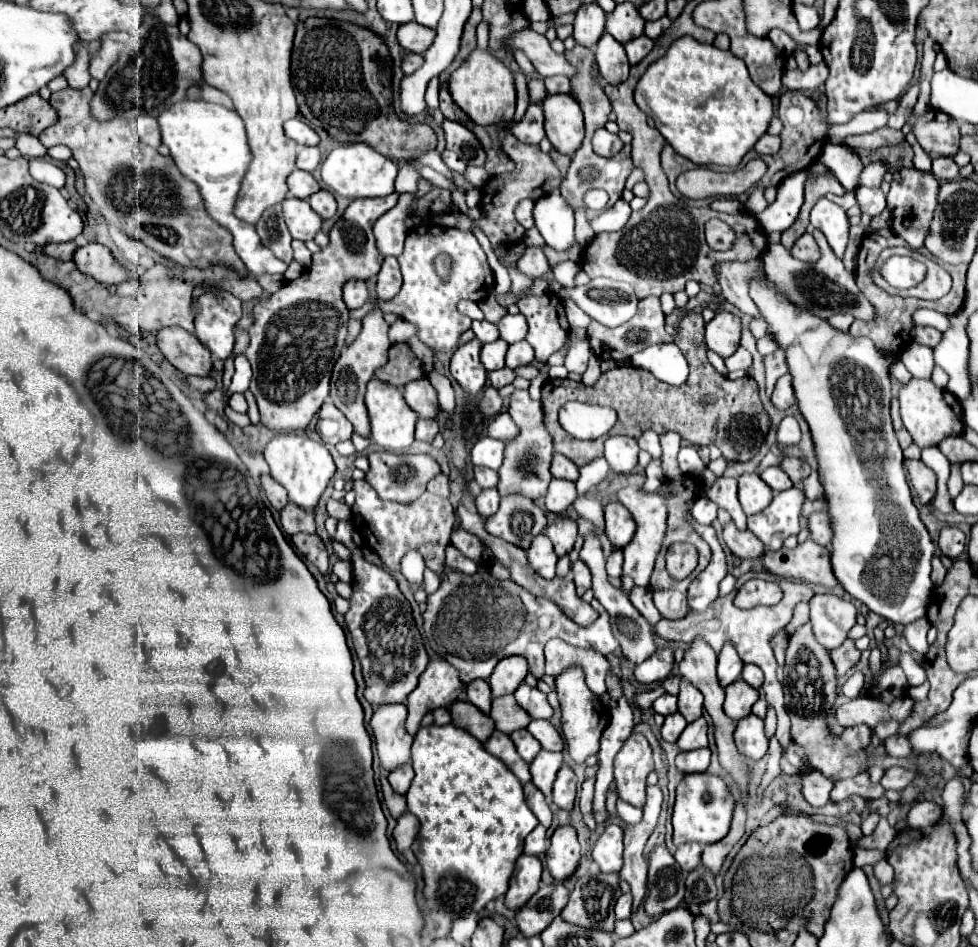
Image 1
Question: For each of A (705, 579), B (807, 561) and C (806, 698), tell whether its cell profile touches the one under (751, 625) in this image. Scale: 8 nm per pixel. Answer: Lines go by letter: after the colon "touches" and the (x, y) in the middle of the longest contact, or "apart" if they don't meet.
A: touches (707, 608)
B: touches (789, 579)
C: touches (786, 711)

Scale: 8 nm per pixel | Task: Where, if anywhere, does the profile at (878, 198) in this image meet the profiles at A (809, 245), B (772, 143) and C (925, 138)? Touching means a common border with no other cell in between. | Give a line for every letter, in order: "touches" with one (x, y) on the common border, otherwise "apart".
A: apart
B: apart
C: apart

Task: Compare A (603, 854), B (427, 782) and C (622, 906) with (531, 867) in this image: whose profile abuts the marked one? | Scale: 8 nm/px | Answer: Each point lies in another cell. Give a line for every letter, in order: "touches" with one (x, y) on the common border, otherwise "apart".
A: apart
B: touches (512, 873)
C: apart

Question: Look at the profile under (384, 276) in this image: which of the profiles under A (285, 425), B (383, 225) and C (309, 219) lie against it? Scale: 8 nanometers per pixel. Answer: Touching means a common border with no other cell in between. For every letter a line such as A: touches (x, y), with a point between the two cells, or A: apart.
A: touches (378, 271)
B: touches (390, 255)
C: apart

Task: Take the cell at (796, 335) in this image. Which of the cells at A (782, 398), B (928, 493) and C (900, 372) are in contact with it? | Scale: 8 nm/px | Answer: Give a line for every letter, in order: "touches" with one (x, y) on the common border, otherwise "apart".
A: touches (793, 388)
B: touches (907, 477)
C: touches (889, 367)

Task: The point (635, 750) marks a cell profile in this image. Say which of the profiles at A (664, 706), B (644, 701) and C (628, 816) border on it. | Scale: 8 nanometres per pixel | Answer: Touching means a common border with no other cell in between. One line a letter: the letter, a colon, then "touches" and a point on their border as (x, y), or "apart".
A: apart
B: apart
C: touches (631, 804)

